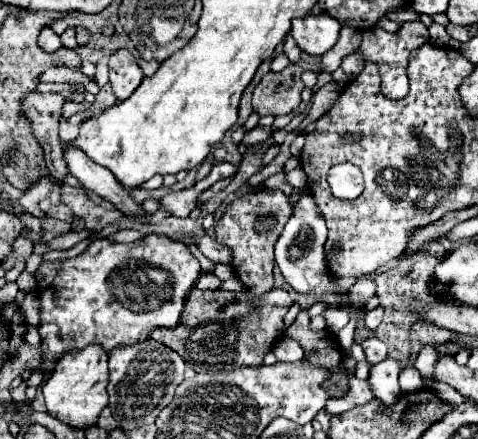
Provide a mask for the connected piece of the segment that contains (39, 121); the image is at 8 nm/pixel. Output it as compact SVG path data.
M28 94L24 100L24 112L32 122L34 134L44 148L44 160L50 170L50 176L56 184L64 184L64 176L68 176L68 166L64 162L64 148L58 138L58 122L62 118L64 102L82 102L82 94L62 96L62 94Z

